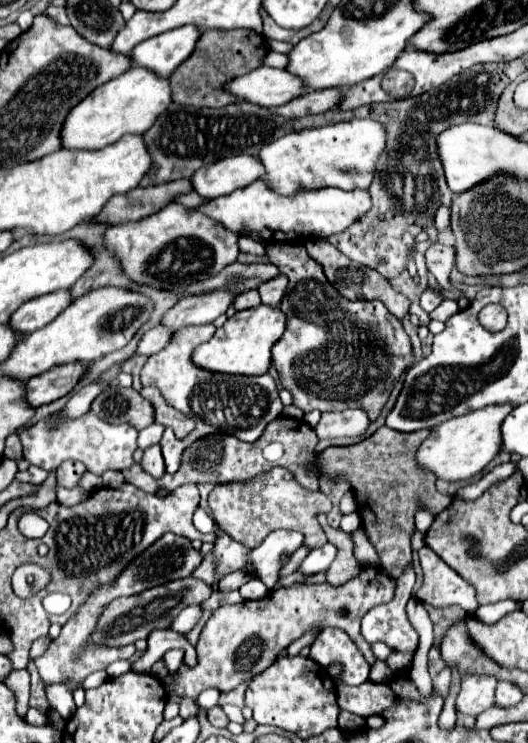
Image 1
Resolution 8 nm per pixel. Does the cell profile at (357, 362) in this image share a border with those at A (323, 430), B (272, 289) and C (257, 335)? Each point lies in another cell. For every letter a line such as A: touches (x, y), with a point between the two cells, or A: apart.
A: touches (348, 408)
B: touches (286, 286)
C: touches (281, 335)

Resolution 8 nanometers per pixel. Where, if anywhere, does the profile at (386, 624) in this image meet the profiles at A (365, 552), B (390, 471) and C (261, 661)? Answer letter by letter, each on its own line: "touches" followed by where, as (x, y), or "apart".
A: apart
B: touches (403, 570)
C: touches (371, 609)

